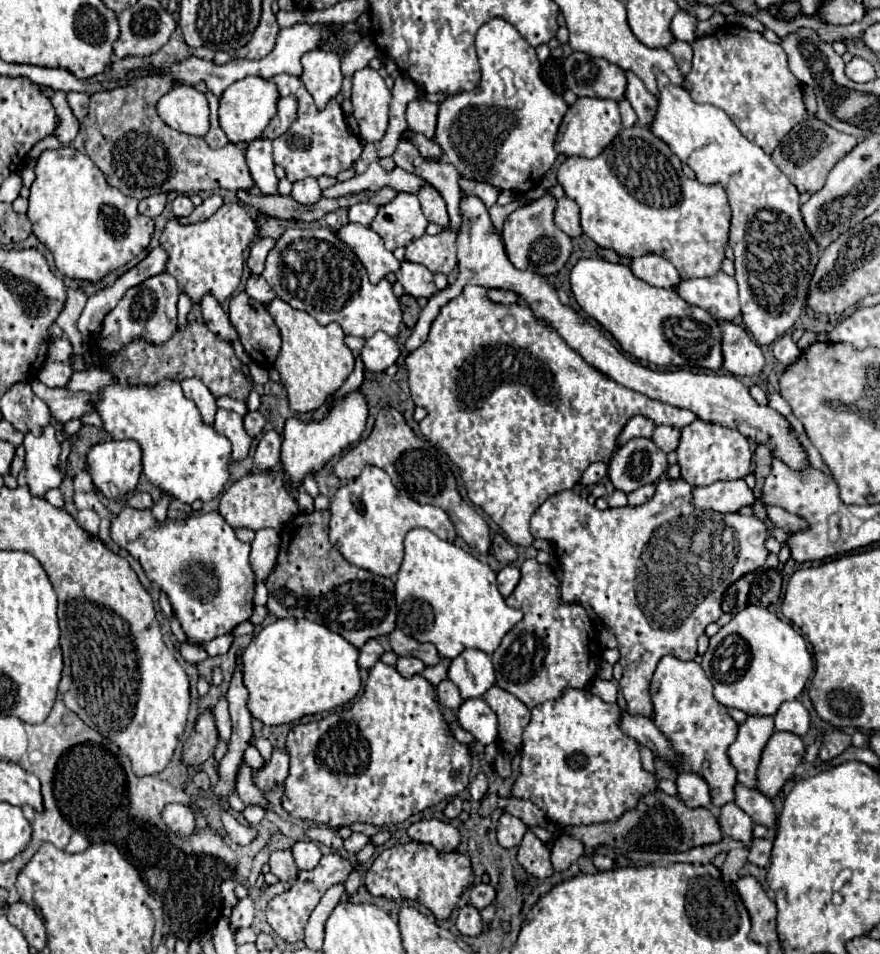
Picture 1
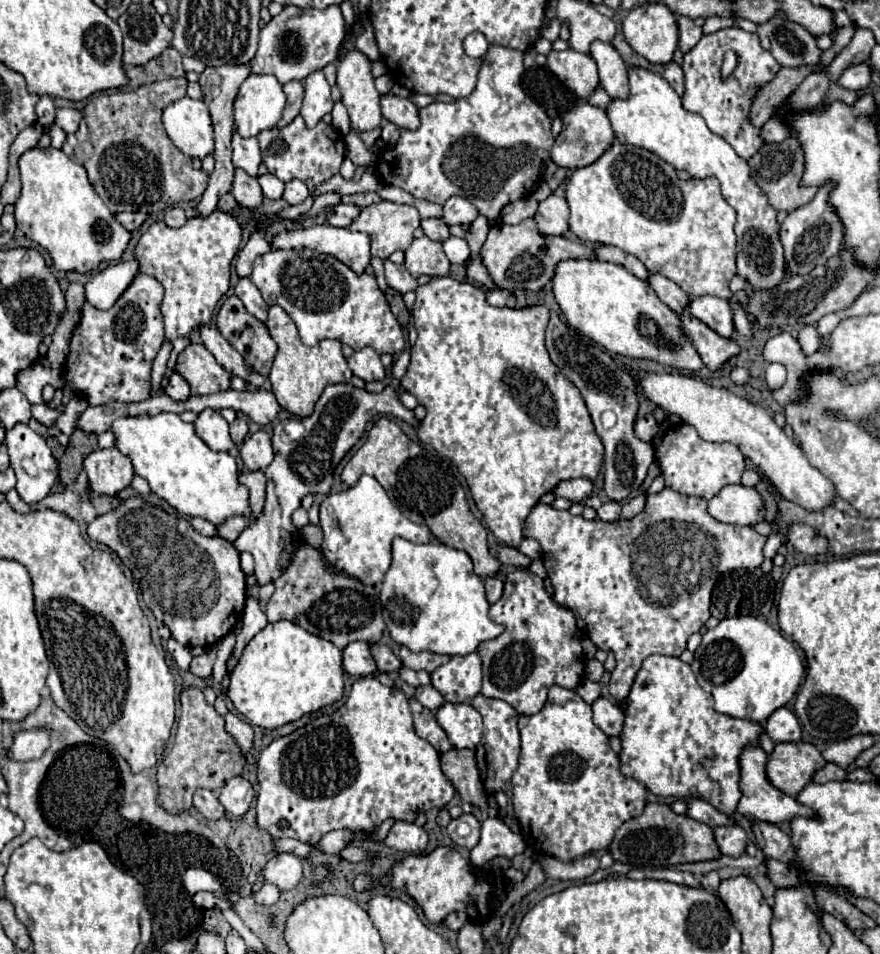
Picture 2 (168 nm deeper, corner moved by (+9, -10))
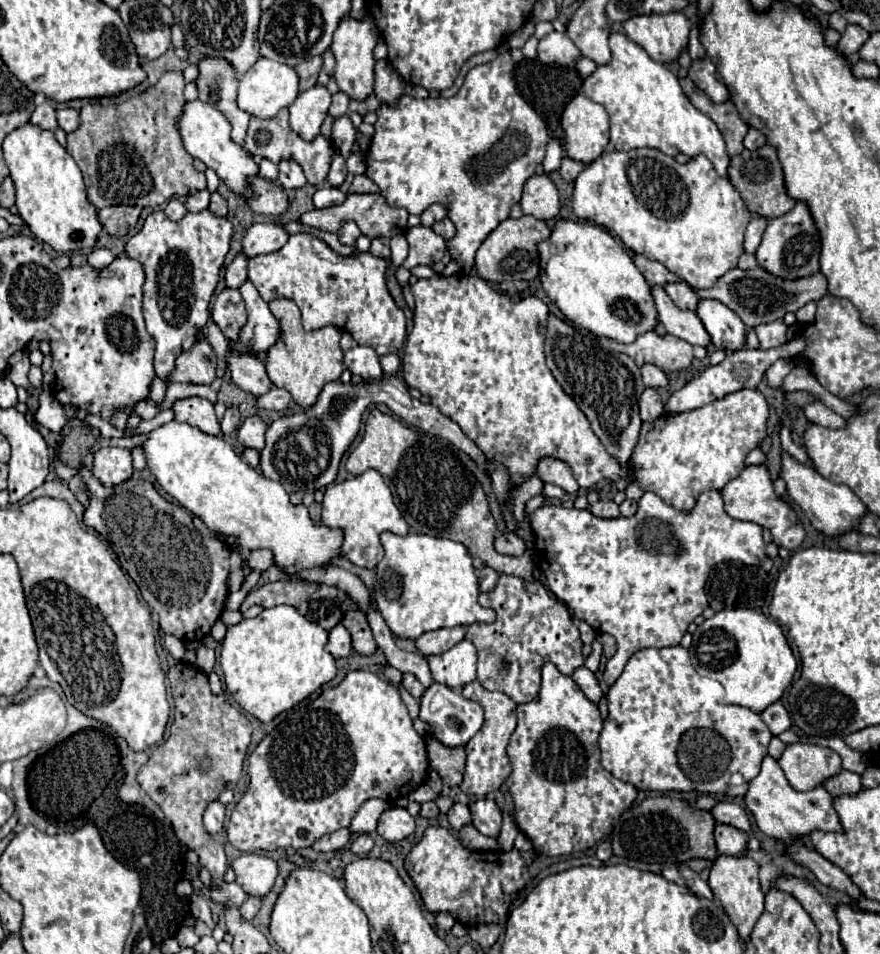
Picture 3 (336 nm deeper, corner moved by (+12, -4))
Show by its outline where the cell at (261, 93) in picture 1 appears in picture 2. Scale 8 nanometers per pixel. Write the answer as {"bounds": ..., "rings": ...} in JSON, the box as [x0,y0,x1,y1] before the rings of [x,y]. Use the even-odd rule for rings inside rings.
{"bounds":[233,74,285,138],"rings":[[[251,74],[241,84],[233,102],[235,132],[251,138],[263,130],[271,130],[279,122],[283,106],[285,94],[275,76]]]}

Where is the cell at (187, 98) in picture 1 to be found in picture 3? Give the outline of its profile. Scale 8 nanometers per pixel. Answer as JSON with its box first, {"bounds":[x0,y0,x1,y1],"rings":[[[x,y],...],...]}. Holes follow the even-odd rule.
{"bounds":[180,100,258,200],"rings":[[[200,100],[184,104],[184,114],[180,118],[180,134],[184,140],[184,148],[194,158],[202,160],[208,168],[212,168],[218,174],[218,178],[228,186],[230,192],[234,192],[236,196],[244,200],[250,200],[254,194],[248,180],[258,174],[258,164],[240,144],[236,144],[230,138],[230,130],[232,130],[230,122],[214,106],[208,106],[206,102],[200,102]]]}

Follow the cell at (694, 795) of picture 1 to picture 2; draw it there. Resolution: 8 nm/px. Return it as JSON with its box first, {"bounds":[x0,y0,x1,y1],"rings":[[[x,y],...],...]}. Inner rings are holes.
{"bounds":[687,798,733,828],"rings":[[[691,798],[689,800],[689,806],[687,806],[687,816],[697,820],[697,822],[703,822],[711,828],[717,828],[717,826],[723,826],[723,824],[733,824],[733,820],[725,814],[721,814],[719,810],[715,810],[707,800],[703,798]]]}

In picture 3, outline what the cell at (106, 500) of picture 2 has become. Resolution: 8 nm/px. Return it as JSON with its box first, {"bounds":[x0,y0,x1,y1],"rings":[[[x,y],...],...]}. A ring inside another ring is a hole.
{"bounds":[68,476,88,506],"rings":[[[74,476],[74,478],[68,480],[68,488],[70,488],[72,494],[78,498],[78,502],[82,502],[82,504],[86,506],[86,502],[88,502],[88,494],[86,494],[86,486],[84,486],[84,482],[80,482],[80,480]]]}

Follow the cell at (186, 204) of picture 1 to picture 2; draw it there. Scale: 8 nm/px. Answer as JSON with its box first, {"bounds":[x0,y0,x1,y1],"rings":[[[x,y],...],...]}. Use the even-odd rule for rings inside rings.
{"bounds":[163,206,187,228],"rings":[[[173,206],[173,208],[169,208],[169,210],[165,212],[165,218],[163,218],[163,222],[165,222],[167,226],[171,226],[171,228],[179,228],[179,226],[183,226],[185,220],[187,220],[187,216],[185,216],[185,210],[183,210],[181,206]]]}

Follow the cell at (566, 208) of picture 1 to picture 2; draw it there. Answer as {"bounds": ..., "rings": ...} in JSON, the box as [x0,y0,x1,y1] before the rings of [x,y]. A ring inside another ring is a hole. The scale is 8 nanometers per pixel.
{"bounds":[533,194,569,236],"rings":[[[551,194],[547,200],[539,202],[539,210],[533,218],[539,232],[545,236],[563,236],[569,230],[569,206],[561,196]]]}

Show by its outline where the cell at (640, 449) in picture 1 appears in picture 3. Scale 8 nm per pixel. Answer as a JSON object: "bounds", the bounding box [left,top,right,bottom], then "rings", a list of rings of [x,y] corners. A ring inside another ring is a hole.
{"bounds":[546,314,644,464],"rings":[[[550,314],[546,332],[546,364],[552,376],[586,414],[594,434],[602,440],[606,450],[616,456],[620,464],[626,464],[632,456],[642,426],[638,416],[638,402],[640,394],[644,392],[640,368],[630,356],[604,350],[594,342],[596,340],[592,334],[582,334],[572,324],[566,324]]]}

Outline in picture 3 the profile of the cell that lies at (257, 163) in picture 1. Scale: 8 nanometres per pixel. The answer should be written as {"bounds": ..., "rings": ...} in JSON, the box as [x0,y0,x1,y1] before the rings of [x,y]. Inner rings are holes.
{"bounds":[198,56,250,146],"rings":[[[200,56],[198,66],[198,98],[206,98],[208,104],[216,106],[232,124],[232,140],[240,146],[244,144],[244,134],[248,130],[250,114],[236,106],[238,78],[232,64],[218,56]]]}

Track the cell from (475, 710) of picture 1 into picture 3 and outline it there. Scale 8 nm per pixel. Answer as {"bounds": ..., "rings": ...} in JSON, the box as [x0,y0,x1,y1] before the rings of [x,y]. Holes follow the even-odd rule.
{"bounds":[420,682,484,748],"rings":[[[434,682],[430,688],[426,688],[426,692],[420,698],[420,720],[430,724],[432,736],[438,742],[442,742],[448,748],[454,748],[454,746],[464,746],[480,730],[484,712],[478,702],[466,700],[458,690]]]}

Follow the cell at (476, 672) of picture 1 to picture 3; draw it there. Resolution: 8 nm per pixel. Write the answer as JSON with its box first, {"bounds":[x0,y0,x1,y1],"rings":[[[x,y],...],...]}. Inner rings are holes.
{"bounds":[428,638,476,690],"rings":[[[466,638],[442,654],[428,656],[432,678],[454,690],[462,690],[468,682],[476,680],[476,660],[476,648]]]}

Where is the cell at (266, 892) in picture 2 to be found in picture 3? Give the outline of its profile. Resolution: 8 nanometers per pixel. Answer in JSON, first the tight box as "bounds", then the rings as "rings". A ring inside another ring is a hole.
{"bounds":[240,898,262,920],"rings":[[[248,898],[242,906],[240,906],[240,916],[244,920],[252,920],[256,916],[256,912],[260,910],[260,904],[262,904],[262,898]]]}

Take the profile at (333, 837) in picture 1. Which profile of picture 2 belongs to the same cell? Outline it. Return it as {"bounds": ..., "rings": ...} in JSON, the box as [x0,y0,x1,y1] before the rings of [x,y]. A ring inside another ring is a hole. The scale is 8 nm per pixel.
{"bounds":[319,832,367,856],"rings":[[[329,832],[327,836],[323,836],[319,840],[319,852],[327,854],[327,856],[337,856],[341,852],[341,848],[345,844],[349,844],[349,840],[353,840],[353,838],[361,840],[365,836],[367,834],[359,834],[359,832]]]}

